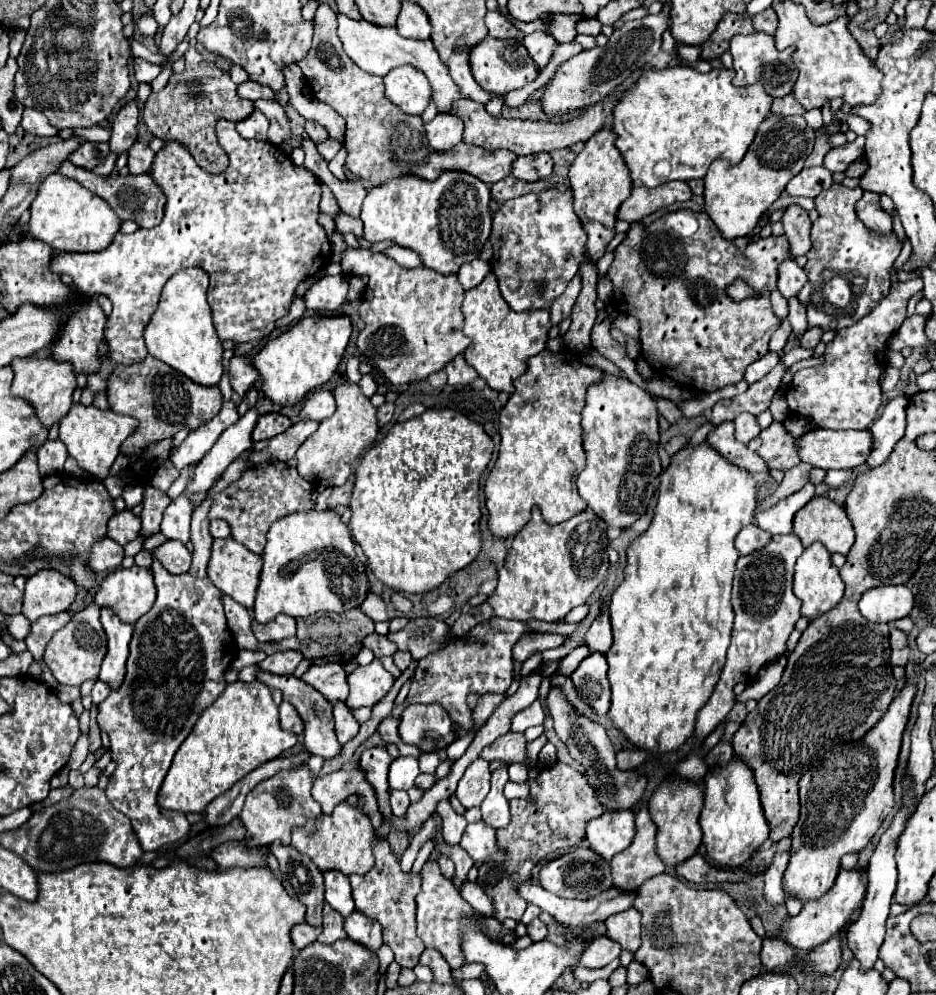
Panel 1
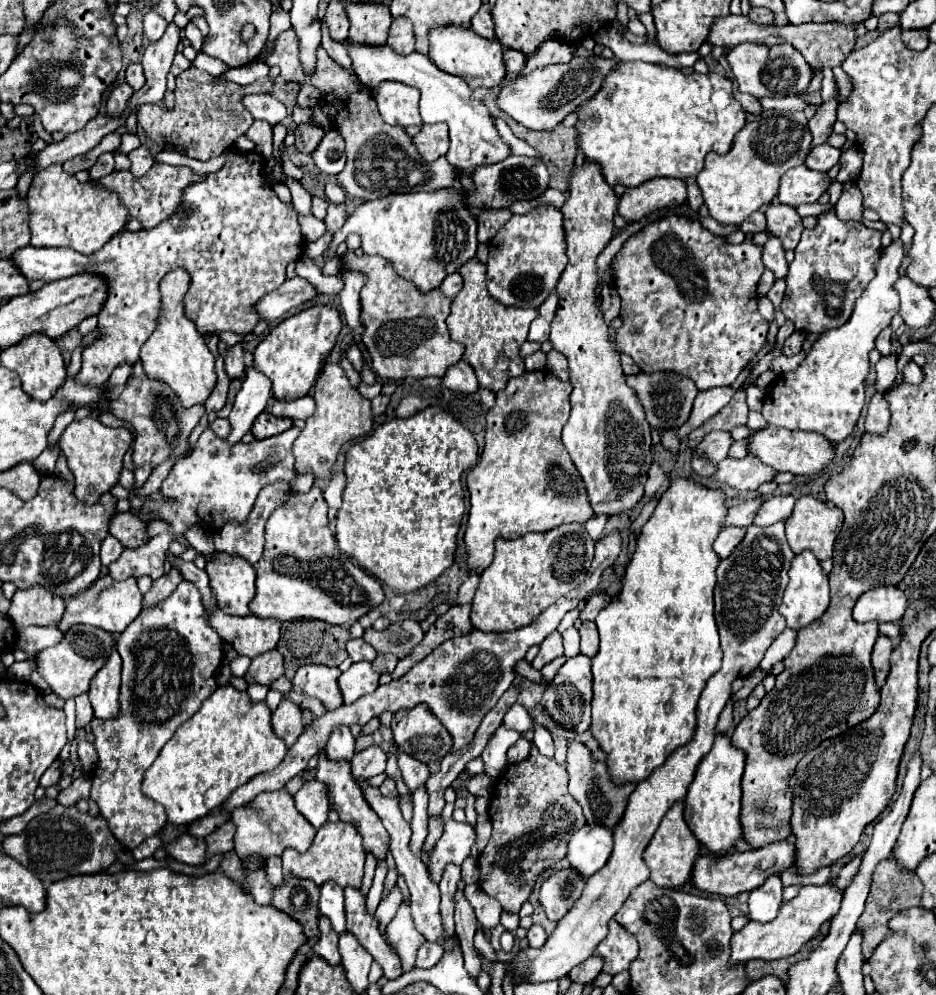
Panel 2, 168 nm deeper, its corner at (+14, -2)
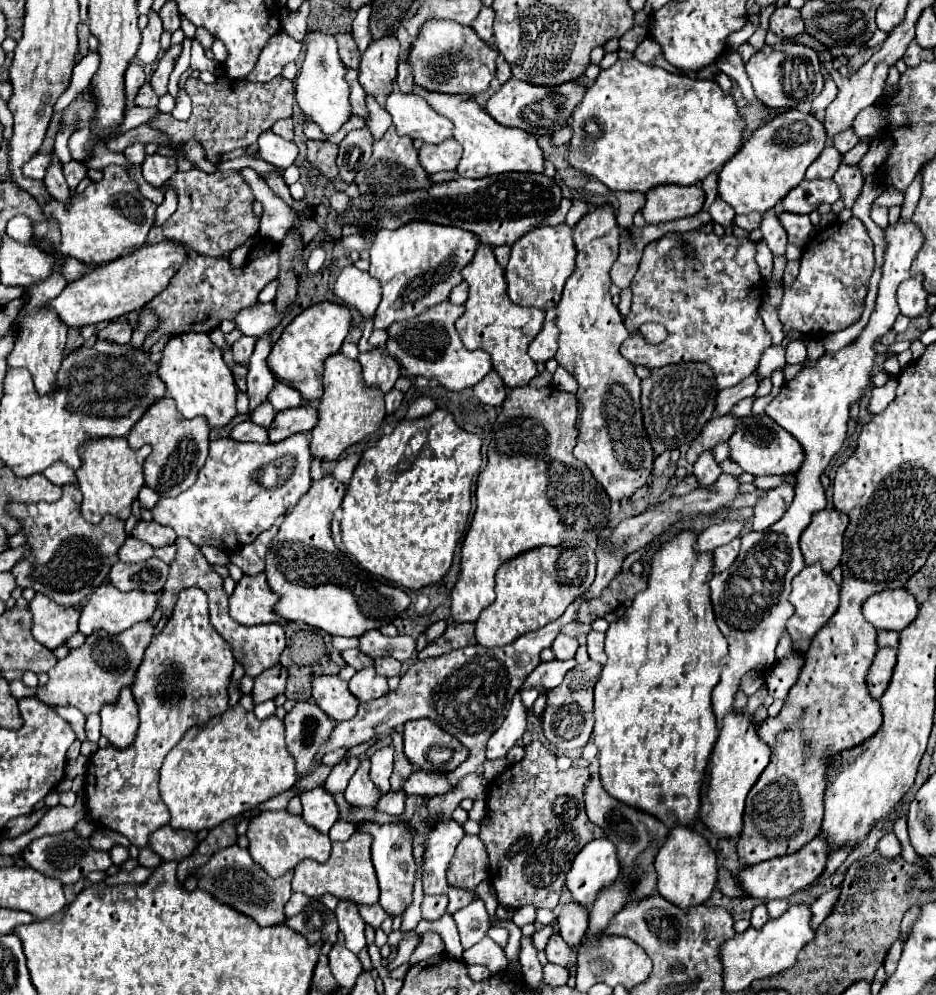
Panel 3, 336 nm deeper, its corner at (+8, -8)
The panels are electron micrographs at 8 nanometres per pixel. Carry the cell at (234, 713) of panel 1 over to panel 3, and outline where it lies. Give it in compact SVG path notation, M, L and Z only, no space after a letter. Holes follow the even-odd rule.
M240 704L230 706L224 714L210 718L210 722L202 726L190 728L184 738L170 750L160 770L160 796L172 814L170 826L192 832L200 832L204 828L210 830L228 818L240 816L242 812L254 808L260 802L266 802L294 784L296 768L294 758L290 756L284 742L284 722L276 716L258 720Z

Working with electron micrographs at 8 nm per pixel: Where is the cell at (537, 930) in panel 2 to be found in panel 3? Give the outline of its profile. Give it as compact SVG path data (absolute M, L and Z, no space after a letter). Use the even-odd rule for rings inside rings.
M552 934L548 944L546 944L546 956L548 956L548 962L552 964L560 964L560 966L570 966L574 964L574 956L572 956L572 950L570 946L566 946L566 942L562 940L560 934Z

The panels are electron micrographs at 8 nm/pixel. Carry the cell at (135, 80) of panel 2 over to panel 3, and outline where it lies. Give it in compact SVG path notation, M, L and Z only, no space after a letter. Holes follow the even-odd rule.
M144 82L144 84L140 86L140 92L138 92L134 104L138 104L138 106L156 106L156 104L158 104L158 96L154 94L150 82Z

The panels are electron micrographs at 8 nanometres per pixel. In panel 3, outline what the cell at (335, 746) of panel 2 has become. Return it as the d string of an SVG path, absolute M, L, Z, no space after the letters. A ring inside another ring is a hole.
M344 756L330 772L330 776L324 782L324 788L328 792L344 792L348 786L348 780L352 778L354 770L358 770L358 762L362 758L360 756Z

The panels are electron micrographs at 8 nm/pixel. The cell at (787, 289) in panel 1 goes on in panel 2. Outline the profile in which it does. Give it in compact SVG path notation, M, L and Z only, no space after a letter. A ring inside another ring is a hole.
M768 232L768 242L762 246L762 260L764 260L764 266L776 274L776 278L788 274L788 262L784 258L782 242L770 232Z

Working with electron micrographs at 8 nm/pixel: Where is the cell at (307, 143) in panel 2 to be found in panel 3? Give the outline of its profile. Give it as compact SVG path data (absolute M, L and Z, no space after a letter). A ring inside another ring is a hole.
M308 140L308 162L312 166L318 166L318 170L326 176L326 178L336 178L338 176L338 168L336 168L336 154L338 154L338 146L332 142L318 142L318 140Z

